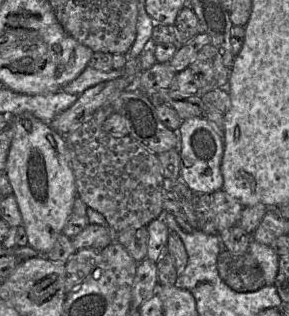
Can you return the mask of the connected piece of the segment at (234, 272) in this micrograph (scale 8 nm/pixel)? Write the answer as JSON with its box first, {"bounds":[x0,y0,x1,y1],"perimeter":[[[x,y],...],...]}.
{"bounds":[217,252,266,292],"perimeter":[[[220,252],[217,257],[217,270],[222,281],[236,292],[253,292],[266,285],[258,262],[249,252]]]}

